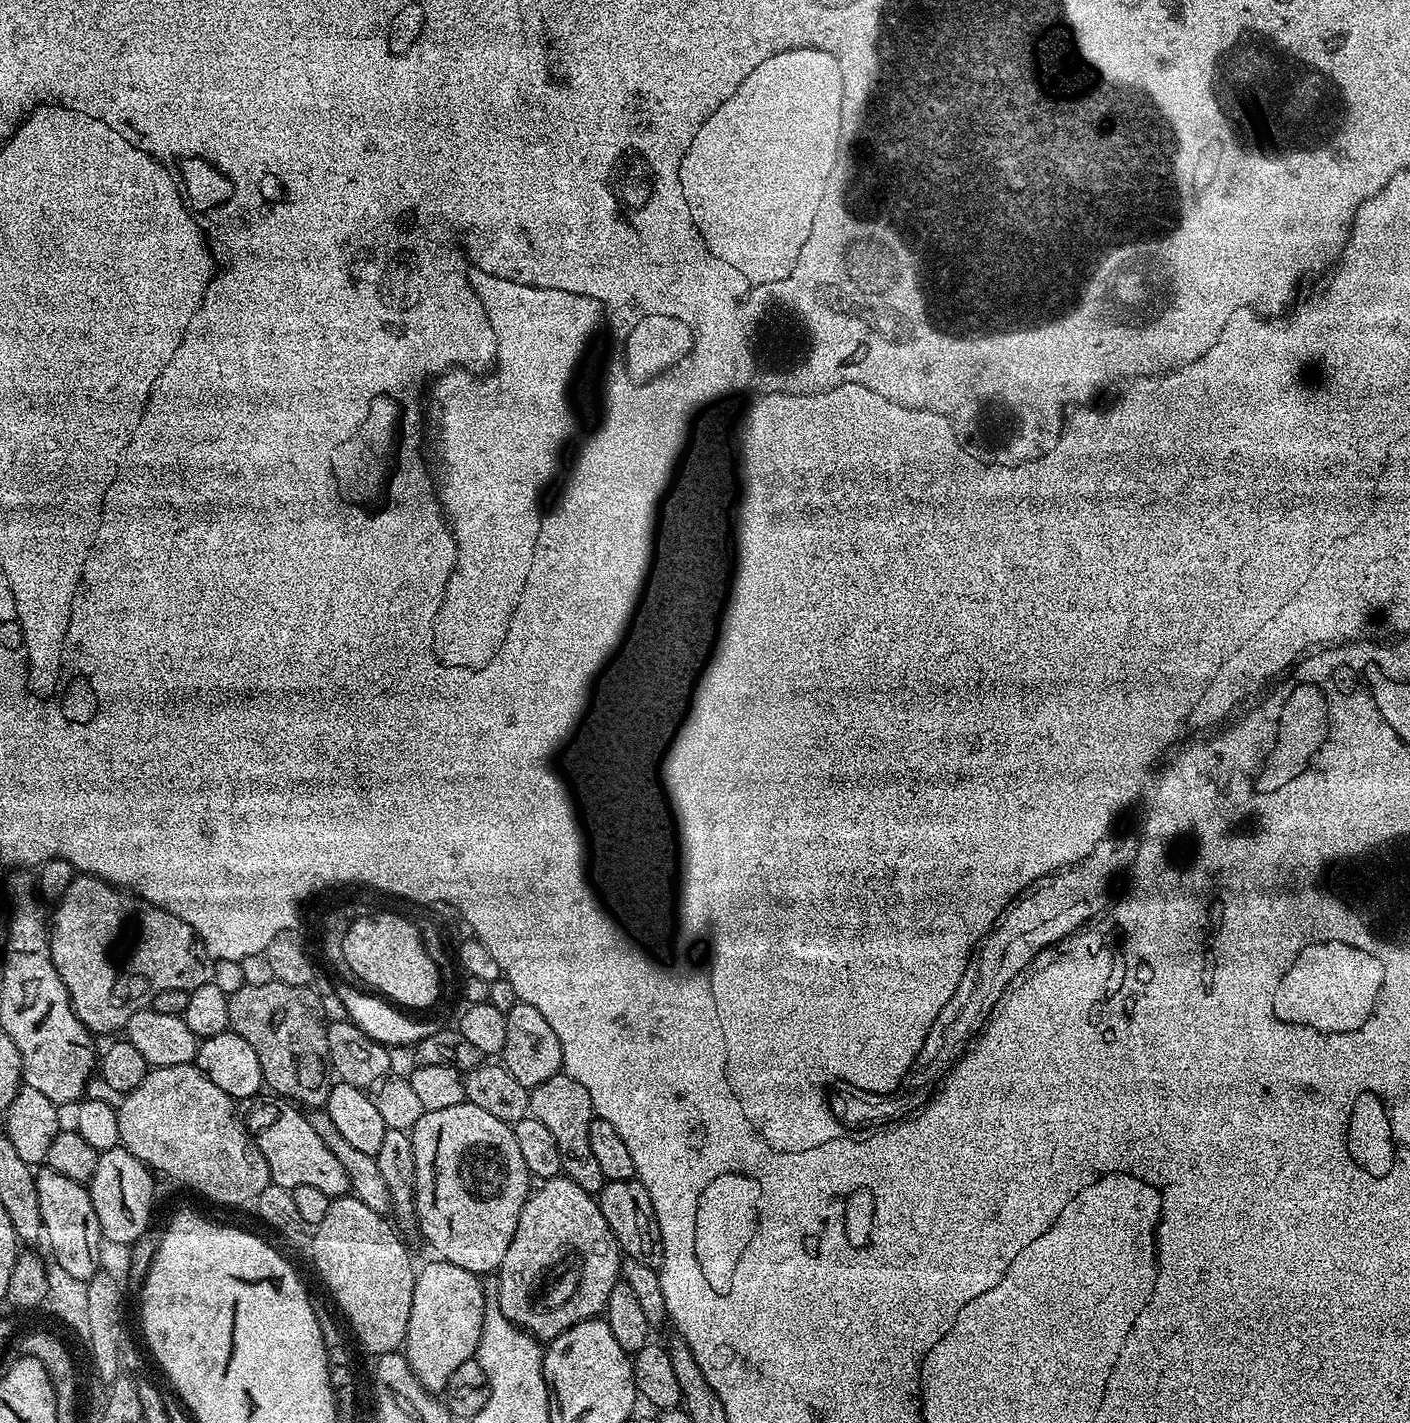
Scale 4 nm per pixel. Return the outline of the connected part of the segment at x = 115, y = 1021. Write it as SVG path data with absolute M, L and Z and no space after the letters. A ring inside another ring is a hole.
M80 874L66 884L59 900L54 916L50 918L49 948L51 958L58 974L69 993L72 1008L78 1019L94 1033L108 1034L121 1031L130 1015L149 1007L153 992L144 992L144 996L136 996L136 988L132 988L132 980L136 980L136 972L132 972L132 956L136 956L136 944L140 944L140 936L136 936L136 920L144 924L144 916L152 912L154 906L135 893L119 889L108 881L96 876Z

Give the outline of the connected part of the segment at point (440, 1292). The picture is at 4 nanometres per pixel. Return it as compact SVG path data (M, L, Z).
M432 1258L425 1268L417 1271L414 1302L410 1302L410 1322L406 1326L402 1351L417 1382L430 1393L443 1393L450 1374L476 1355L486 1307L480 1280L477 1273L439 1258Z

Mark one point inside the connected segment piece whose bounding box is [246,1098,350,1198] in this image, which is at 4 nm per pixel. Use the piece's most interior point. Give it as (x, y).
(294, 1154)

